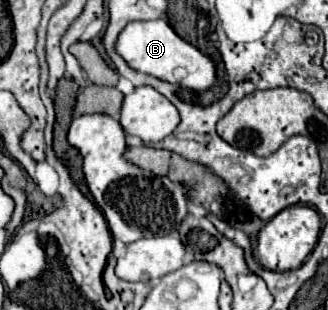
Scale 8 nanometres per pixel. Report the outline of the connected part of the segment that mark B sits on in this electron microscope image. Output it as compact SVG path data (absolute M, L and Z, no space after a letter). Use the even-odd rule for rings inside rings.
M167 18L159 20L149 20L149 22L133 22L125 26L125 32L121 32L119 42L117 42L117 52L125 58L125 62L145 74L151 74L155 78L185 86L195 92L203 92L215 86L217 74L215 74L215 64L213 60L203 54L197 46L185 42L169 24ZM177 70L183 70L177 74Z

